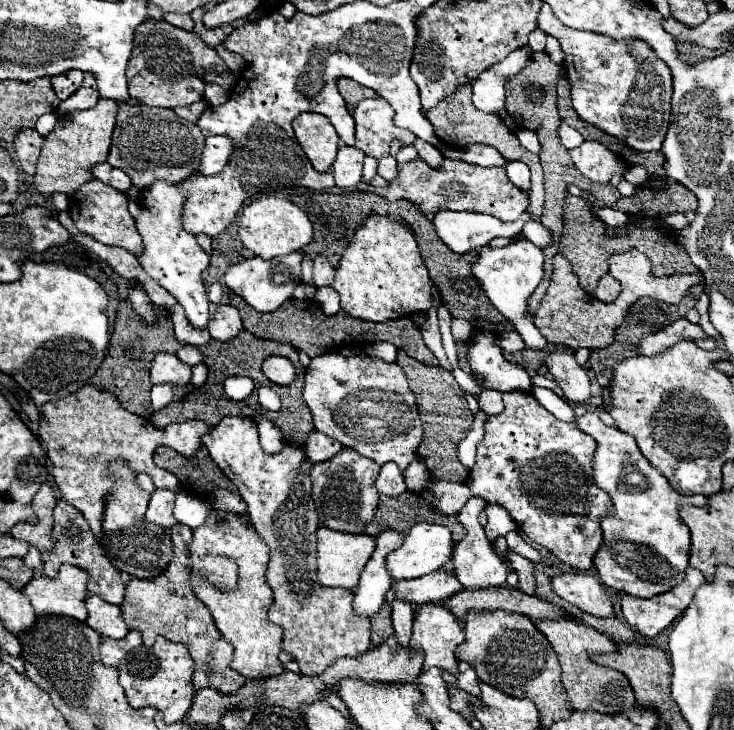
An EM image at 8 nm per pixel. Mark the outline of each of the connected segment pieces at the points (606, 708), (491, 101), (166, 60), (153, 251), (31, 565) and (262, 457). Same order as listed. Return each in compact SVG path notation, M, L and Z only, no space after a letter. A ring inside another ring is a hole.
M543 620L537 622L537 628L549 638L553 650L559 656L561 670L563 670L561 674L563 686L569 694L573 710L589 708L601 714L621 714L621 712L635 710L635 694L625 674L607 666L599 666L597 662L591 662L591 654L611 654L617 650L617 644L609 636L577 620Z
M528 46L517 48L501 62L483 70L473 82L473 104L481 112L491 112L501 118L507 116L505 108L505 84L519 74L531 55Z
M147 18L135 30L133 52L127 64L127 82L131 98L161 108L177 108L203 100L205 90L205 74L207 72L231 72L227 64L221 60L217 50L209 48L203 40L195 36L195 32L187 32L171 26L165 20ZM199 50L199 52L193 52Z
M155 182L151 184L151 190L143 190L143 200L139 202L141 216L135 220L137 228L143 236L145 250L139 258L143 270L157 280L165 290L169 290L175 300L185 308L187 320L193 328L203 330L209 324L209 298L207 288L203 284L201 272L209 264L209 256L201 250L195 236L183 230L179 218L181 218L181 206L183 206L183 194L177 190L175 184Z
M29 548L29 552L27 552L27 556L23 558L23 562L25 562L25 566L27 566L29 570L33 570L35 574L41 574L41 572L43 572L43 568L41 568L41 554L39 554L39 550Z
M235 416L235 418L223 418L211 434L203 436L203 444L207 446L211 458L217 462L217 466L223 470L223 474L237 486L241 498L247 502L247 512L251 516L253 528L257 534L265 540L269 546L269 568L267 568L267 580L275 592L275 604L269 610L269 620L283 628L283 650L289 652L295 662L301 668L301 674L317 676L323 668L331 664L331 660L351 656L359 658L365 654L371 646L369 642L369 620L367 618L355 618L351 614L351 590L339 590L339 588L325 588L319 586L319 582L313 582L315 578L315 530L319 526L317 512L311 498L311 480L307 474L301 472L301 460L305 456L303 448L299 446L285 446L279 454L265 454L259 446L257 438L257 424L251 418Z

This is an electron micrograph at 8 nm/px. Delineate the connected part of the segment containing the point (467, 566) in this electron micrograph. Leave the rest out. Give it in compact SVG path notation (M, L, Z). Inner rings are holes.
M473 496L473 498L463 506L463 510L457 514L457 518L459 518L459 522L465 526L467 534L465 534L465 538L463 538L461 542L457 542L455 548L453 548L451 568L453 568L455 576L457 576L457 580L459 580L465 588L469 588L469 590L499 588L499 586L505 584L507 574L509 574L509 572L515 572L515 568L511 566L511 562L505 558L505 554L507 554L507 550L509 550L505 538L497 538L497 542L495 542L497 554L495 554L495 552L491 550L491 544L489 544L489 540L487 540L487 536L485 536L483 526L477 522L477 516L479 516L479 512L485 508L485 504L487 504L487 502L483 502L483 498ZM497 556L503 558L503 562L501 562Z

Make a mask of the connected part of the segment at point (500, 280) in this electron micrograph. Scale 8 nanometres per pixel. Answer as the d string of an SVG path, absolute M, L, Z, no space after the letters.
M525 238L511 242L505 248L487 248L485 246L479 250L479 260L473 266L473 274L481 282L491 304L505 318L509 318L515 324L515 330L521 334L523 342L533 350L545 350L547 340L541 336L541 332L537 330L533 320L529 318L529 312L525 308L529 294L543 280L543 250Z

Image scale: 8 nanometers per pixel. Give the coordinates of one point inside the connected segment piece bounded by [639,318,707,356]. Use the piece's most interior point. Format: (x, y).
(681, 330)

